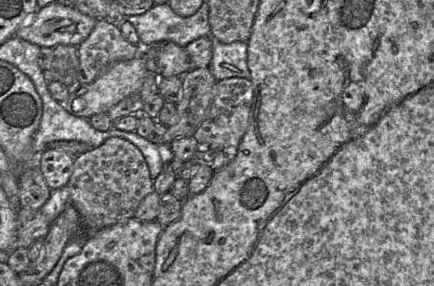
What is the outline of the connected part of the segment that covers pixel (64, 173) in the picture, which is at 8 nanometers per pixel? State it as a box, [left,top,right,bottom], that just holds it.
[37,148,74,190]

